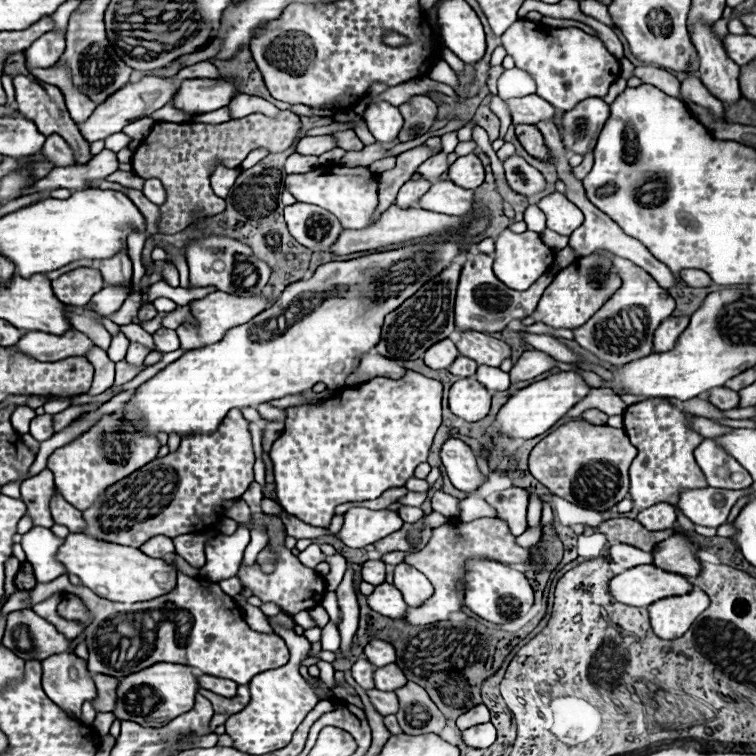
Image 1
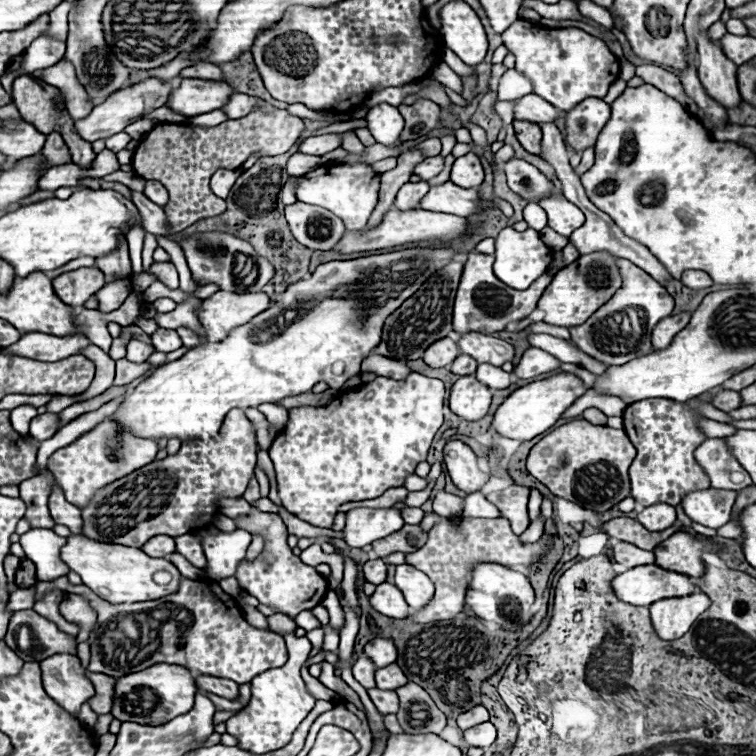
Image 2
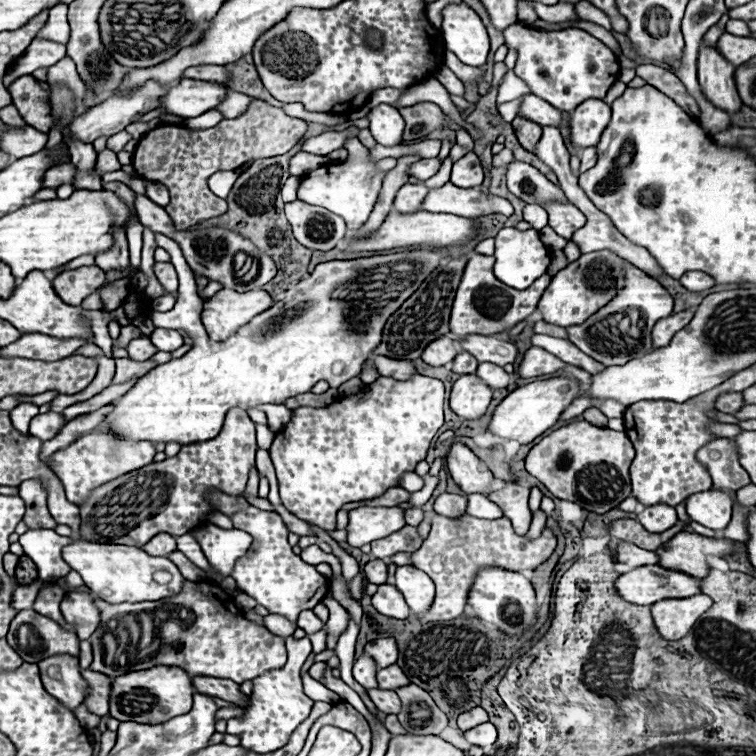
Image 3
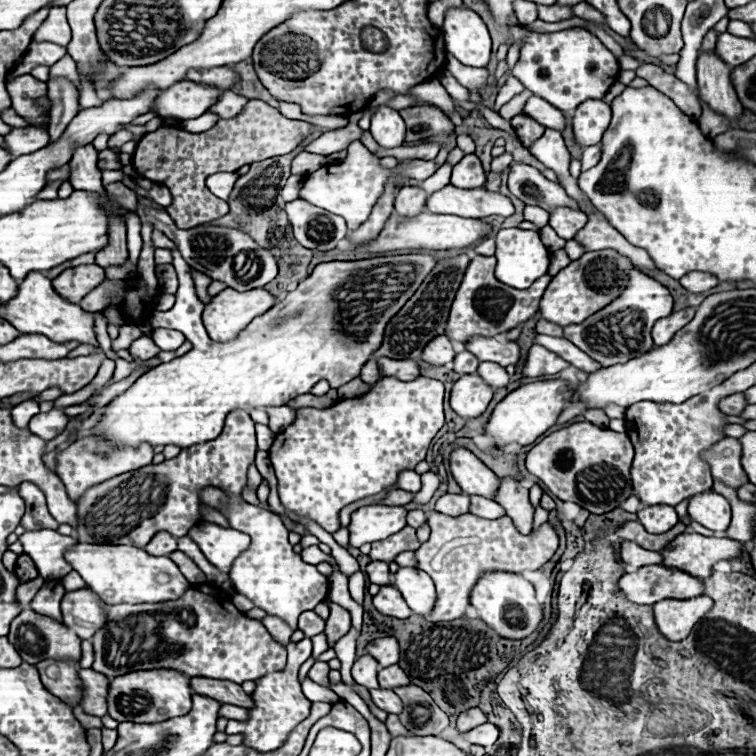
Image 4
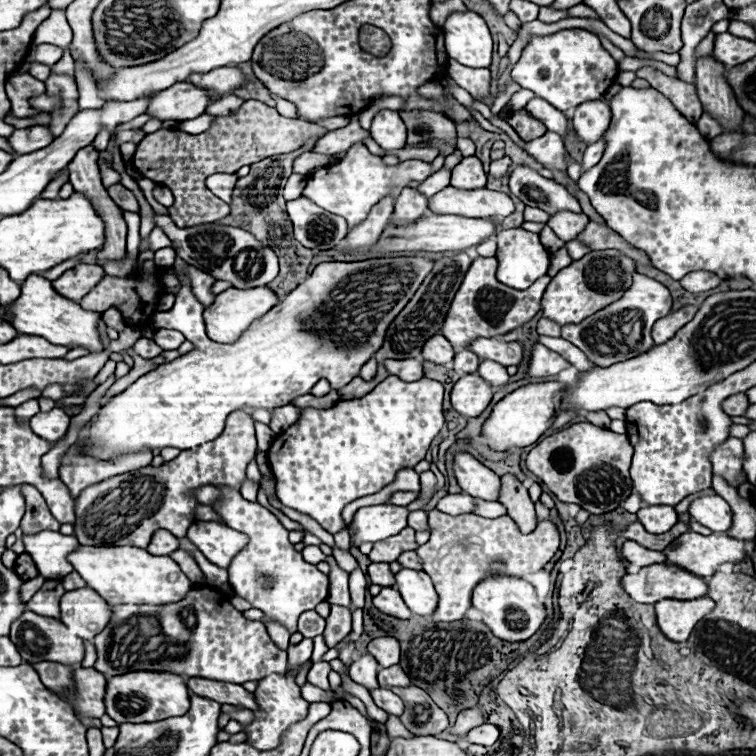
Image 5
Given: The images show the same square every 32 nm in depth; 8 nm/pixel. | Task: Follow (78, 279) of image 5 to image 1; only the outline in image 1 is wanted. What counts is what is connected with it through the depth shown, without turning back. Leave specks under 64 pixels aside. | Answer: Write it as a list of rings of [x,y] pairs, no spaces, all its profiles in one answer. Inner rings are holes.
[[[78,268],[52,280],[52,290],[56,298],[72,306],[86,306],[90,298],[102,288],[104,288],[102,276],[94,268]]]

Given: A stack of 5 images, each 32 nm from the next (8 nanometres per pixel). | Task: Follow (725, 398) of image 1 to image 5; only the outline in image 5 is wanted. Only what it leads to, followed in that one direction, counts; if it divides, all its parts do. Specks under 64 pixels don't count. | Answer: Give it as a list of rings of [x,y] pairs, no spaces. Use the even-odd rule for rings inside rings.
[[[734,394],[730,398],[726,398],[722,402],[722,410],[728,414],[728,416],[744,416],[748,408],[748,398],[746,394]]]

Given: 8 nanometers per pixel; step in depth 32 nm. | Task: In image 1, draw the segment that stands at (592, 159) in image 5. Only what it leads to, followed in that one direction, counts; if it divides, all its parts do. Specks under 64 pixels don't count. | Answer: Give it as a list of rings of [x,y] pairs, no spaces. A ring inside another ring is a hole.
[[[588,152],[586,156],[584,156],[584,162],[580,164],[580,166],[576,166],[576,168],[572,168],[572,176],[576,176],[578,180],[584,180],[584,176],[592,170],[592,152]]]

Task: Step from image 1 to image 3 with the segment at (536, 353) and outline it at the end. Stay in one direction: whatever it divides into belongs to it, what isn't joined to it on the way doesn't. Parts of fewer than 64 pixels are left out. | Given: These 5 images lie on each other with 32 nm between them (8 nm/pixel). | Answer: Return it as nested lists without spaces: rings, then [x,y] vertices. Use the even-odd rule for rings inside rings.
[[[532,346],[530,350],[526,350],[520,366],[518,366],[518,376],[520,378],[532,378],[532,376],[542,376],[542,374],[552,374],[552,372],[558,372],[562,370],[566,364],[556,358],[554,354],[538,348],[538,346]]]

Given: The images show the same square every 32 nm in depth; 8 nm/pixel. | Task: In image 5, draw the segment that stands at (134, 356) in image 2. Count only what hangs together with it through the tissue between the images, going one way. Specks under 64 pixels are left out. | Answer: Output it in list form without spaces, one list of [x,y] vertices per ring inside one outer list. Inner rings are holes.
[[[140,338],[140,340],[136,340],[134,346],[132,346],[132,350],[134,350],[138,356],[142,356],[142,358],[156,358],[158,354],[162,354],[162,350],[160,350],[150,338]]]

